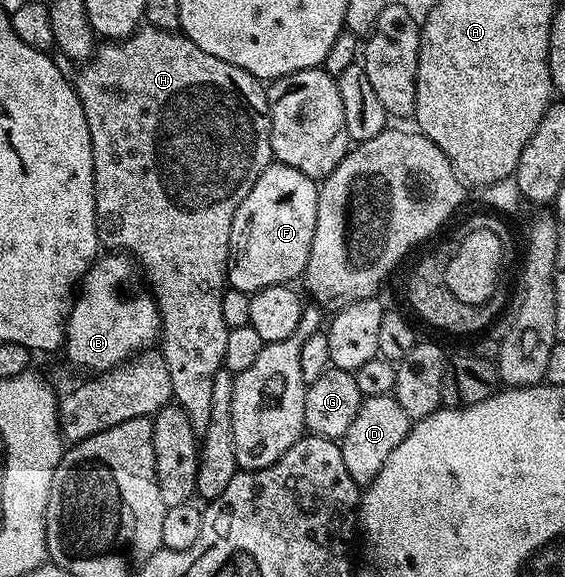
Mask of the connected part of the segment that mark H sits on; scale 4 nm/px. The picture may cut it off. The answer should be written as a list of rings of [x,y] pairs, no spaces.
[[[149,27],[139,28],[138,32],[121,41],[99,44],[95,48],[93,57],[79,69],[82,70],[78,73],[78,81],[76,77],[76,88],[80,103],[84,107],[84,115],[88,119],[92,139],[96,231],[99,246],[110,251],[125,253],[140,266],[141,276],[148,282],[154,300],[158,302],[158,314],[162,320],[160,352],[164,363],[168,363],[168,376],[172,379],[174,392],[173,400],[184,411],[184,415],[188,415],[188,423],[192,423],[195,434],[205,434],[208,423],[212,419],[212,383],[216,383],[216,375],[223,372],[224,347],[230,330],[224,323],[224,311],[220,303],[228,288],[226,270],[230,268],[232,219],[236,219],[236,211],[240,203],[248,199],[248,191],[252,191],[252,183],[260,179],[260,175],[272,163],[274,156],[270,138],[270,102],[267,90],[263,82],[248,75],[248,71],[240,67],[232,67],[232,63],[224,63],[224,59],[216,59],[216,55],[208,55],[208,51],[200,51],[200,47],[196,47],[196,43],[189,41],[181,32],[169,33],[163,29]]]

